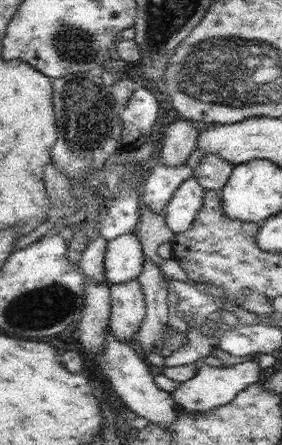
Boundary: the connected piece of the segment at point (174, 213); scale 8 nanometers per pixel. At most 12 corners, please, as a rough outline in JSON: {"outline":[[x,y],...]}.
{"outline":[[197,177],[185,179],[165,208],[175,233],[185,232],[204,203]]}

